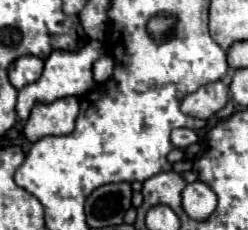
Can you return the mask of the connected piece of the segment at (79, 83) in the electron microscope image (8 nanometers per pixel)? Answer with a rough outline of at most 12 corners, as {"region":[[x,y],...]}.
{"region":[[102,42],[78,54],[56,50],[42,76],[18,92],[16,114],[34,104],[80,96],[94,86],[92,64]]}

